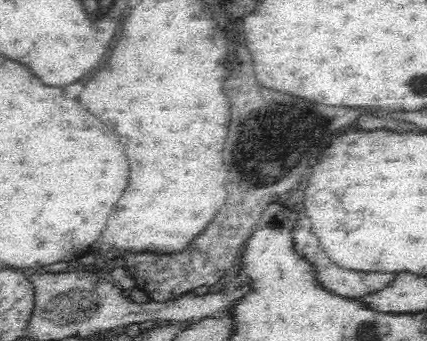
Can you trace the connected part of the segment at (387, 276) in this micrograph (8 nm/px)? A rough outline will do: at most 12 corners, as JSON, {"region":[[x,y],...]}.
{"region":[[309,218],[291,229],[292,251],[327,292],[355,298],[382,289],[394,273],[335,268]]}

